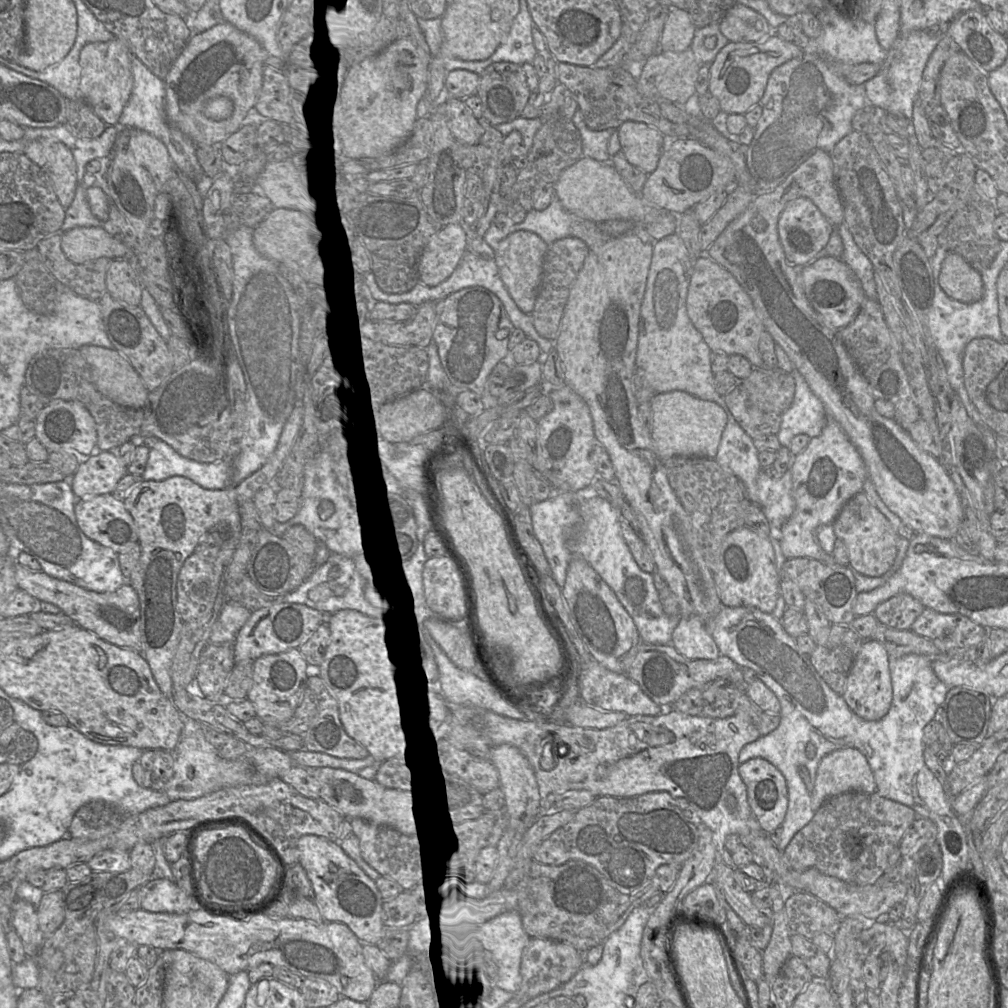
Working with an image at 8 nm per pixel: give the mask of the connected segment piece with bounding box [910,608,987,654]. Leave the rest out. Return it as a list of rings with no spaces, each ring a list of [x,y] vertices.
[[[929,608],[921,613],[910,629],[930,639],[946,654],[953,648],[971,648],[987,637],[987,629],[960,614],[943,614]]]

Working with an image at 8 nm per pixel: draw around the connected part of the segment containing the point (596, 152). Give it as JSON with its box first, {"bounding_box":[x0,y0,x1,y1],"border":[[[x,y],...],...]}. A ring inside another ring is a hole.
{"bounding_box":[573,109,617,163],"border":[[[579,109],[573,116],[573,123],[581,137],[583,156],[590,157],[599,162],[611,163],[611,157],[607,153],[607,147],[611,135],[617,129],[591,130],[586,125],[583,114]]]}

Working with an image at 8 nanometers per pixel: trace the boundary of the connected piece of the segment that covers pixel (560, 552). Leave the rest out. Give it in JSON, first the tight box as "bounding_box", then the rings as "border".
{"bounding_box":[529,486,680,643],"border":[[[591,486],[576,492],[556,492],[549,499],[536,501],[529,507],[534,533],[541,543],[550,565],[551,576],[562,588],[566,581],[567,569],[570,562],[576,558],[584,559],[610,586],[620,603],[632,617],[643,643],[671,643],[672,634],[680,622],[680,616],[670,616],[663,611],[659,599],[659,591],[655,587],[653,575],[643,571],[638,566],[622,536],[621,523],[623,518],[620,512],[608,500],[593,492],[594,490],[591,489]]]}

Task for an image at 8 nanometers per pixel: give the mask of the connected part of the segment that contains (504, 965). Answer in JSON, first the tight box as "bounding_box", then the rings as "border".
{"bounding_box":[475,910,530,991],"border":[[[516,910],[503,912],[475,924],[481,941],[494,952],[499,963],[495,988],[517,991],[521,985],[521,956],[530,936],[525,932],[521,915]]]}

